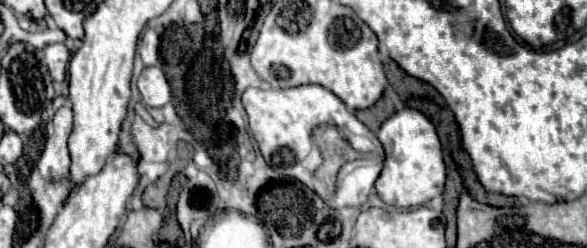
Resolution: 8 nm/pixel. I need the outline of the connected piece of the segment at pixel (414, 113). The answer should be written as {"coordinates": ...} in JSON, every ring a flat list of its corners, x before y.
{"coordinates":[[402,109,388,117,380,131,378,139,386,151,384,169,376,181,376,191,384,203,400,209,420,207,430,199,442,195,444,179,446,179,446,165,442,159,442,145,436,135,436,127,432,121,420,113,418,109]]}

